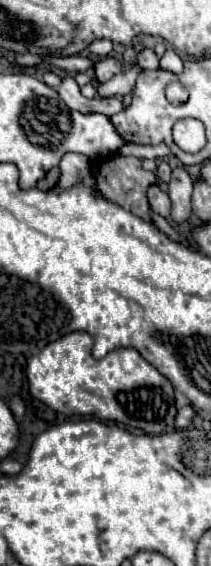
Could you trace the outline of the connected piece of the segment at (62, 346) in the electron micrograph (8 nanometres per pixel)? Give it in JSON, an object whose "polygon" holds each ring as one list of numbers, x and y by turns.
{"polygon":[[74,331,48,343,34,355,28,361,26,375,30,393,50,409,68,417,94,415,100,419,114,419,152,435,174,429,174,387,156,367,144,361,136,349,116,349,98,361,92,357,92,337,86,331]]}

